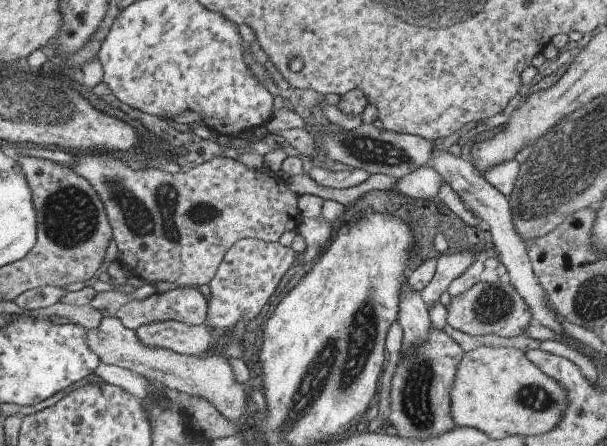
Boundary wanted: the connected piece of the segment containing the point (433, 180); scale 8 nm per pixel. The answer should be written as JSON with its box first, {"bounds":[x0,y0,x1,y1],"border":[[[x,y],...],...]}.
{"bounds":[390,166,442,198],"border":[[[422,166],[400,178],[396,186],[390,190],[400,192],[410,198],[436,198],[442,181],[442,176],[436,170],[429,166]]]}

